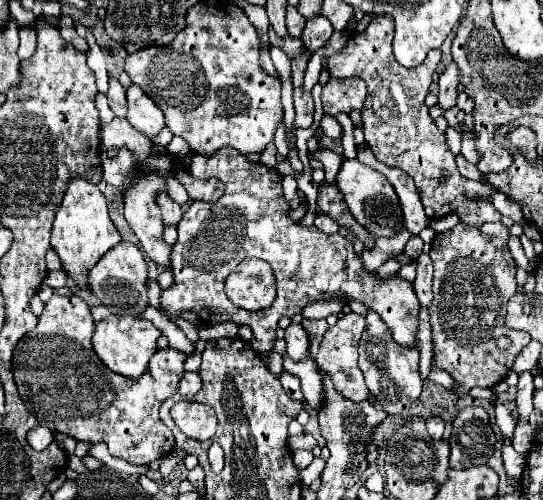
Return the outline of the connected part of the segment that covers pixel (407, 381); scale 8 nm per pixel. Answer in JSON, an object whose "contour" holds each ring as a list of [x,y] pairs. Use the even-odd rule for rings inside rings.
{"contour":[[[368,309],[368,313],[366,313],[366,331],[362,333],[358,351],[360,351],[358,365],[364,373],[366,385],[368,385],[370,393],[382,403],[386,413],[390,413],[390,415],[402,413],[406,407],[412,405],[414,399],[420,397],[422,379],[418,375],[418,351],[396,345],[392,341],[390,329],[378,317],[378,313],[374,313],[372,309]]]}

